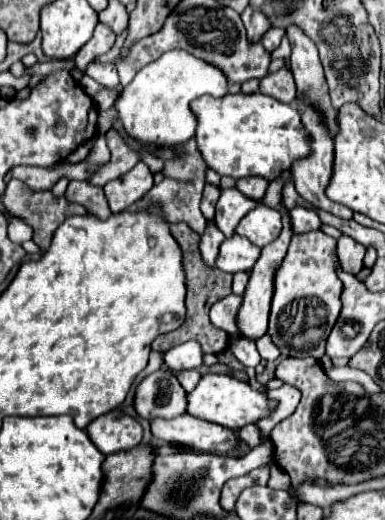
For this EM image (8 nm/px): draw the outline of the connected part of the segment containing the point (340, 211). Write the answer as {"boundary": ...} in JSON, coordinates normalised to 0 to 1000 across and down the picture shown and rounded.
{"boundary":[[[769,187],[764,198],[769,198],[774,217],[784,221],[784,240],[795,244],[795,260],[805,260],[805,290],[810,290],[805,298],[795,298],[795,306],[774,306],[774,313],[764,313],[764,321],[753,325],[758,329],[758,348],[764,348],[764,360],[769,360],[774,375],[784,383],[795,383],[805,394],[826,398],[826,402],[857,406],[862,413],[878,413],[888,421],[914,421],[914,406],[904,398],[888,398],[883,390],[868,390],[842,375],[842,363],[847,363],[852,344],[862,337],[862,306],[868,306],[862,260],[852,256],[847,237],[831,237],[831,221],[826,221],[826,213],[816,213],[816,206],[795,206],[795,198],[774,198],[774,187]]]}

